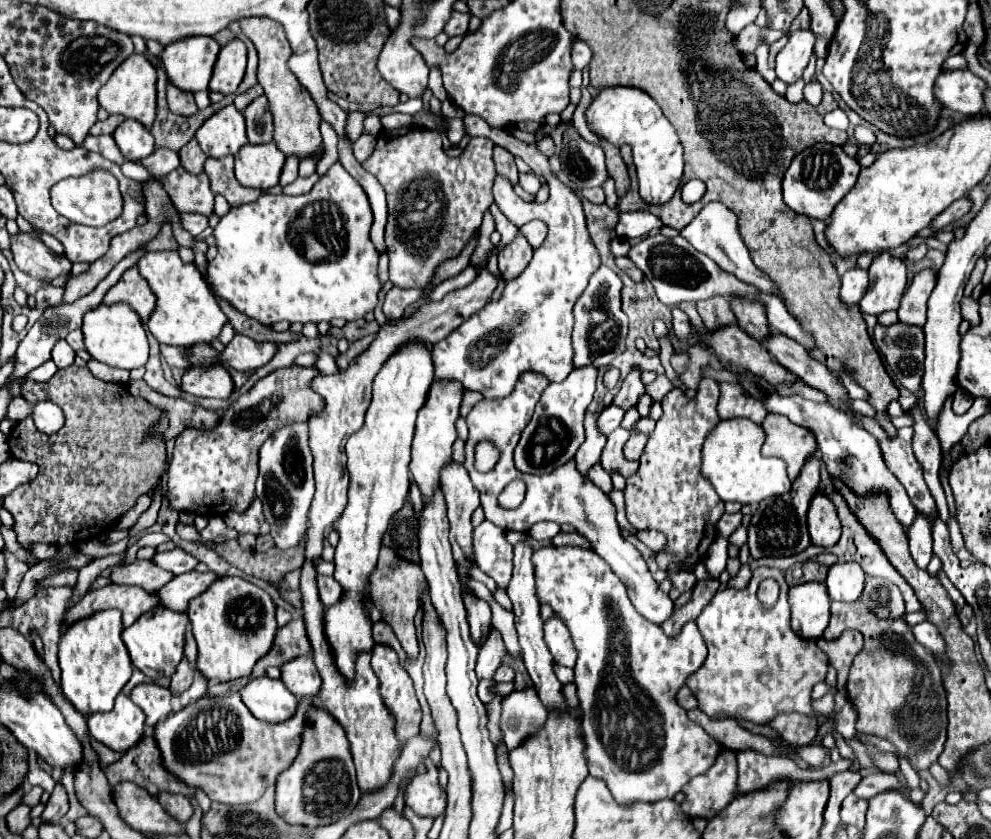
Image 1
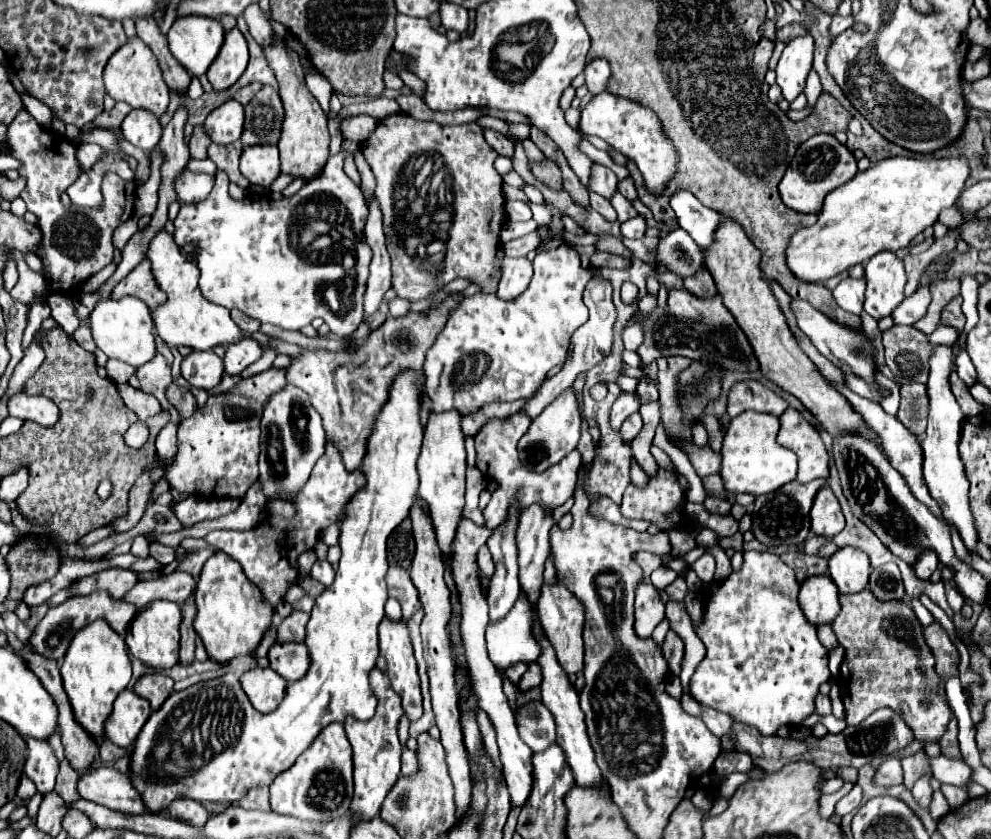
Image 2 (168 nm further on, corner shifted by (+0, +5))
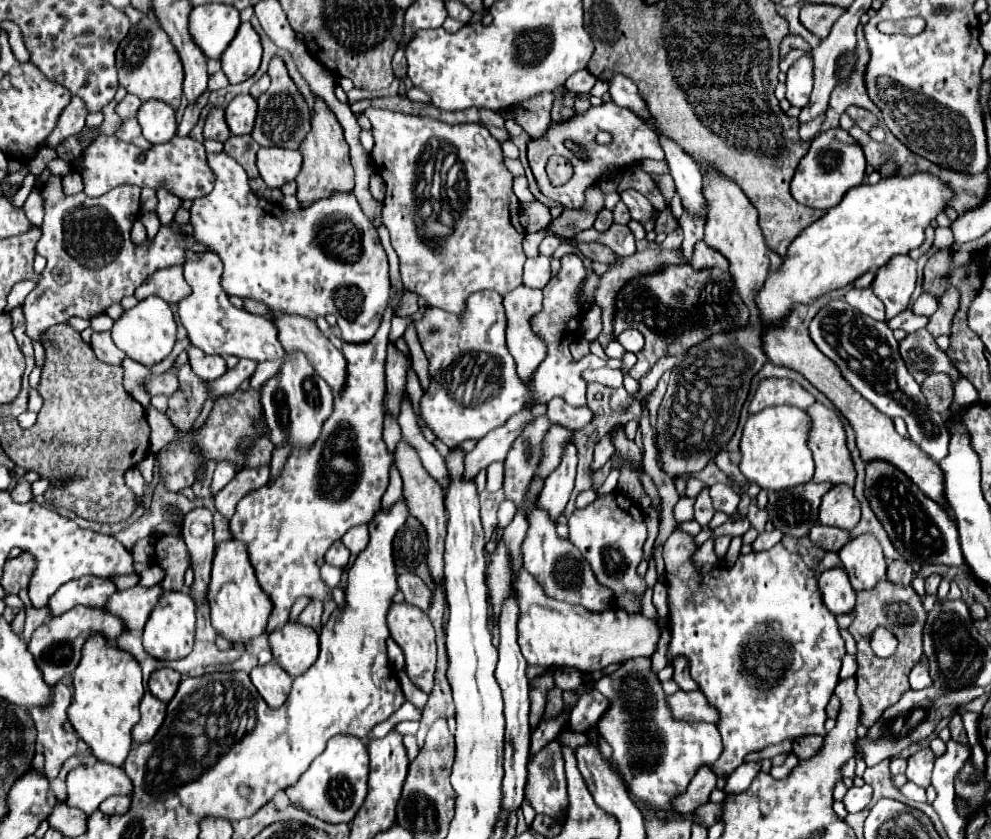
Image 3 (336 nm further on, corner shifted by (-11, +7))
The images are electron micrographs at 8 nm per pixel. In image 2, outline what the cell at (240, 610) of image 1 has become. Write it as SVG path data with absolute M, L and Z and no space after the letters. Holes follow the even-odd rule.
M221 551L205 561L195 587L195 601L195 631L203 639L209 657L219 663L229 663L233 657L253 653L271 625L273 607L269 601L259 593L259 587L245 577L241 565Z

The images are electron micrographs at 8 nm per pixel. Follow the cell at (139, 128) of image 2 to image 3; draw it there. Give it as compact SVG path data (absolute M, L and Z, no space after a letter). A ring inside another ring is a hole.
M146 101L142 109L138 109L138 123L142 135L154 145L168 143L178 129L174 109L162 101Z

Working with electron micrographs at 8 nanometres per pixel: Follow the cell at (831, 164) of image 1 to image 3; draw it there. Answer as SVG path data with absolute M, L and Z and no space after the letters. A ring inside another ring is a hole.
M838 127L826 133L820 133L812 141L808 153L798 163L796 175L790 185L790 193L798 203L826 211L838 205L848 189L860 185L864 181L864 175L866 175L866 159L864 159L862 147L854 141L850 133Z

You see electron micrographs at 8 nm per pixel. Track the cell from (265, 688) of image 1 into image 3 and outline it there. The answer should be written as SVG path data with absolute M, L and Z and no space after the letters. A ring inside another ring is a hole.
M276 663L254 667L250 671L250 679L270 707L280 707L286 701L292 687L292 677L284 673L284 669Z

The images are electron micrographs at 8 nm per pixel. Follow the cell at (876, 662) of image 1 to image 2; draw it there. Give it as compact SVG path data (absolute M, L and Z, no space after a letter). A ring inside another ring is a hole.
M863 589L855 595L839 595L841 613L833 621L833 631L837 641L845 647L845 659L841 663L839 689L845 705L845 721L847 725L859 725L867 715L875 709L891 707L901 713L919 741L939 741L947 731L947 723L951 719L951 709L945 697L939 693L941 679L935 673L935 659L929 647L923 641L923 627L915 617L913 609L905 601L879 601L869 589Z

